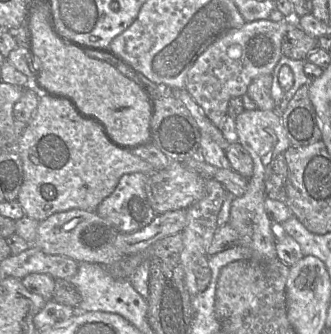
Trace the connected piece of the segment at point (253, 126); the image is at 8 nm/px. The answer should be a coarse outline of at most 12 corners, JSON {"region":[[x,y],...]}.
{"region":[[257,108],[235,118],[239,143],[265,190],[271,163],[290,146],[280,114]]}

